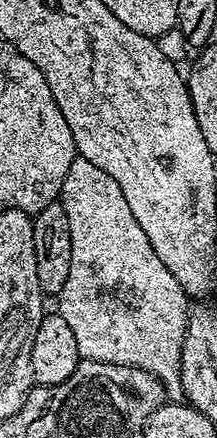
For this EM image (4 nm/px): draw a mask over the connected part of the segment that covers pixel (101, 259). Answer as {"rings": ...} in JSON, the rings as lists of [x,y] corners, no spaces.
{"rings":[[[76,157],[73,165],[69,165],[69,173],[65,173],[61,202],[69,216],[73,258],[65,289],[61,289],[57,297],[57,313],[65,317],[65,321],[71,326],[80,359],[145,369],[145,373],[160,379],[164,392],[172,400],[182,400],[181,349],[187,332],[189,296],[181,289],[177,277],[173,277],[173,273],[165,269],[161,257],[157,257],[157,249],[149,245],[149,237],[145,237],[145,229],[137,225],[133,209],[129,209],[129,201],[125,201],[125,193],[121,193],[121,185],[117,185],[117,181],[109,177],[109,173],[97,169],[93,161]]]}

